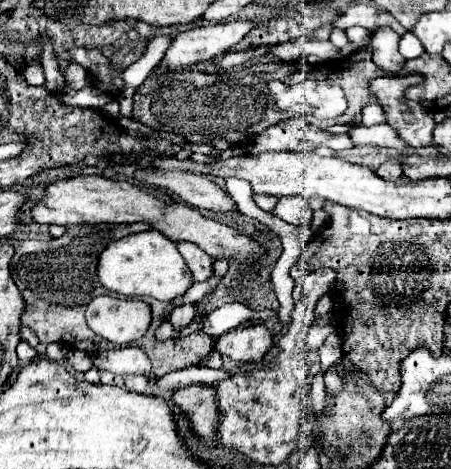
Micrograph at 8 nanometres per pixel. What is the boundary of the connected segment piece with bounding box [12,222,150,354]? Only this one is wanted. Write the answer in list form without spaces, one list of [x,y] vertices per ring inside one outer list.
[[[104,224],[104,226],[70,226],[60,238],[48,242],[40,240],[12,240],[14,258],[12,258],[12,278],[20,288],[20,294],[26,302],[26,312],[22,324],[28,326],[42,344],[64,342],[86,354],[100,350],[114,350],[116,346],[102,336],[94,334],[86,320],[84,310],[94,296],[110,294],[98,280],[96,266],[102,250],[90,250],[90,246],[104,246],[106,242],[118,240],[122,236],[148,230],[148,224]]]

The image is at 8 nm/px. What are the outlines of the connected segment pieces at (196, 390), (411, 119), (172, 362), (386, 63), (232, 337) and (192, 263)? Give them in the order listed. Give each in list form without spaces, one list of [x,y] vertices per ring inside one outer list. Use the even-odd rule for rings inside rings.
[[[192,384],[176,388],[172,402],[180,406],[182,412],[188,414],[192,428],[202,440],[214,440],[216,426],[218,426],[218,408],[216,396],[212,394],[212,386]]]
[[[410,72],[406,76],[378,76],[378,78],[372,78],[372,82],[370,82],[370,92],[374,94],[376,102],[382,106],[386,122],[412,148],[433,145],[434,112],[418,104],[418,102],[412,102],[412,100],[404,98],[404,90],[410,88],[410,86],[416,86],[420,82],[424,82],[424,76],[418,74],[418,72]]]
[[[148,296],[139,299],[146,303],[161,303],[155,308],[154,313],[157,317],[152,320],[146,336],[140,342],[132,342],[132,346],[140,346],[152,360],[152,374],[156,378],[160,378],[168,372],[174,372],[174,370],[198,366],[212,352],[212,338],[208,334],[204,334],[202,330],[194,332],[182,340],[158,342],[154,338],[154,332],[166,320],[161,316],[162,311],[167,308],[166,303]]]
[[[380,26],[372,32],[372,50],[374,50],[374,62],[392,74],[402,72],[406,58],[398,50],[400,34],[396,34],[388,26]]]
[[[264,326],[236,328],[216,342],[216,350],[236,362],[258,364],[274,346],[272,334]]]
[[[178,242],[178,250],[184,256],[184,260],[194,276],[194,282],[206,282],[212,276],[214,262],[212,262],[212,258],[208,258],[208,254],[204,254],[204,250],[200,250],[188,242]]]

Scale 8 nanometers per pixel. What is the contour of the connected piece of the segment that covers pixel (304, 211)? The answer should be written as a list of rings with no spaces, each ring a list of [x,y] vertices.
[[[292,196],[292,198],[280,198],[280,202],[276,204],[274,216],[278,216],[280,220],[294,224],[298,228],[308,230],[312,224],[312,210],[308,208],[306,200],[302,196]]]

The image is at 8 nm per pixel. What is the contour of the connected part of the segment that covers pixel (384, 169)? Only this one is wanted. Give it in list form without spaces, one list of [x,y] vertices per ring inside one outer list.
[[[388,158],[378,170],[378,176],[382,176],[384,180],[398,180],[402,176],[402,160],[398,158]]]

